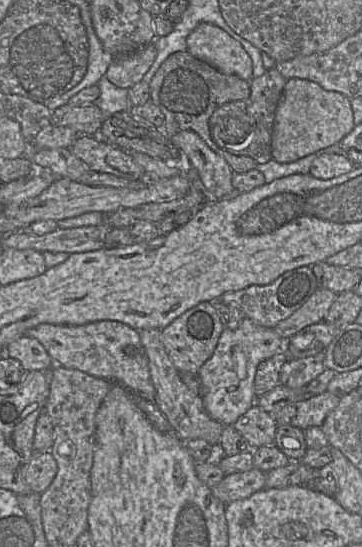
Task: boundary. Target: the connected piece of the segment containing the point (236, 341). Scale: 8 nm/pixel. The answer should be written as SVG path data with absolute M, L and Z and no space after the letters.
M245 317L237 329L224 328L217 347L198 372L202 384L202 400L208 415L224 426L232 426L254 403L254 379L258 365L285 351L287 340L272 328L267 328Z

